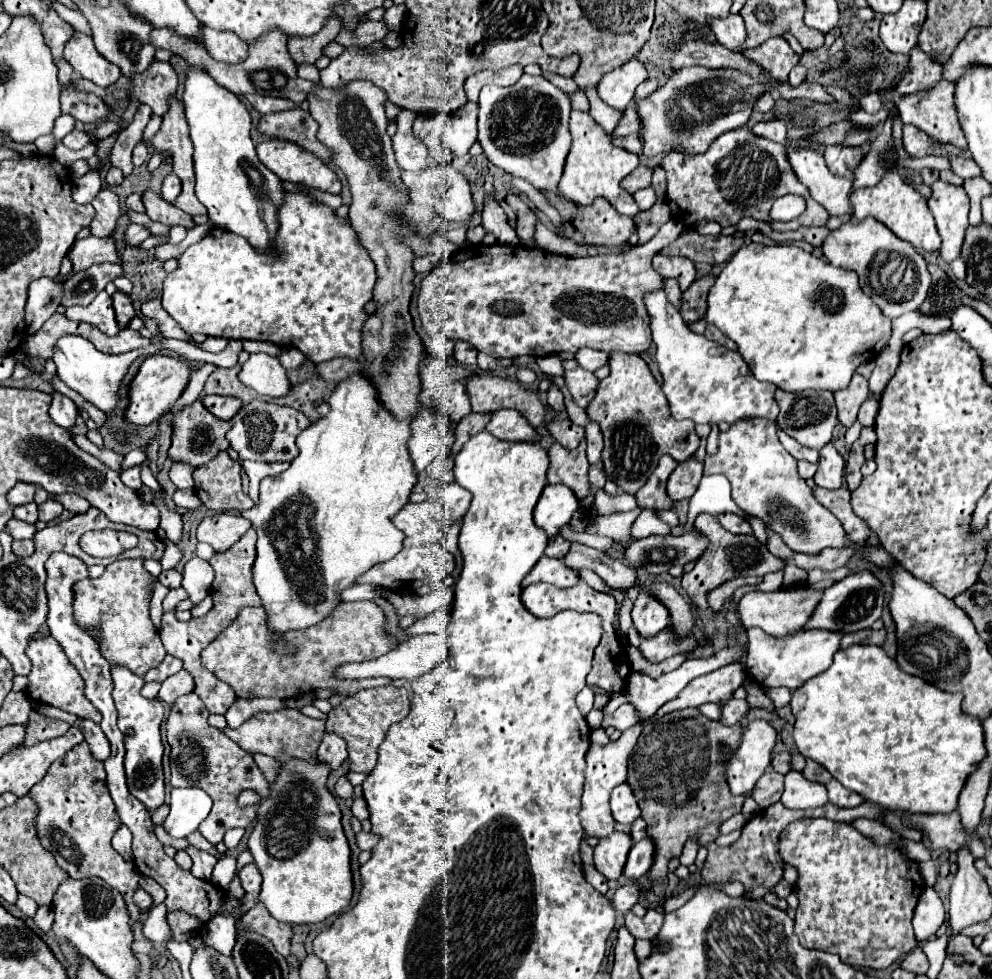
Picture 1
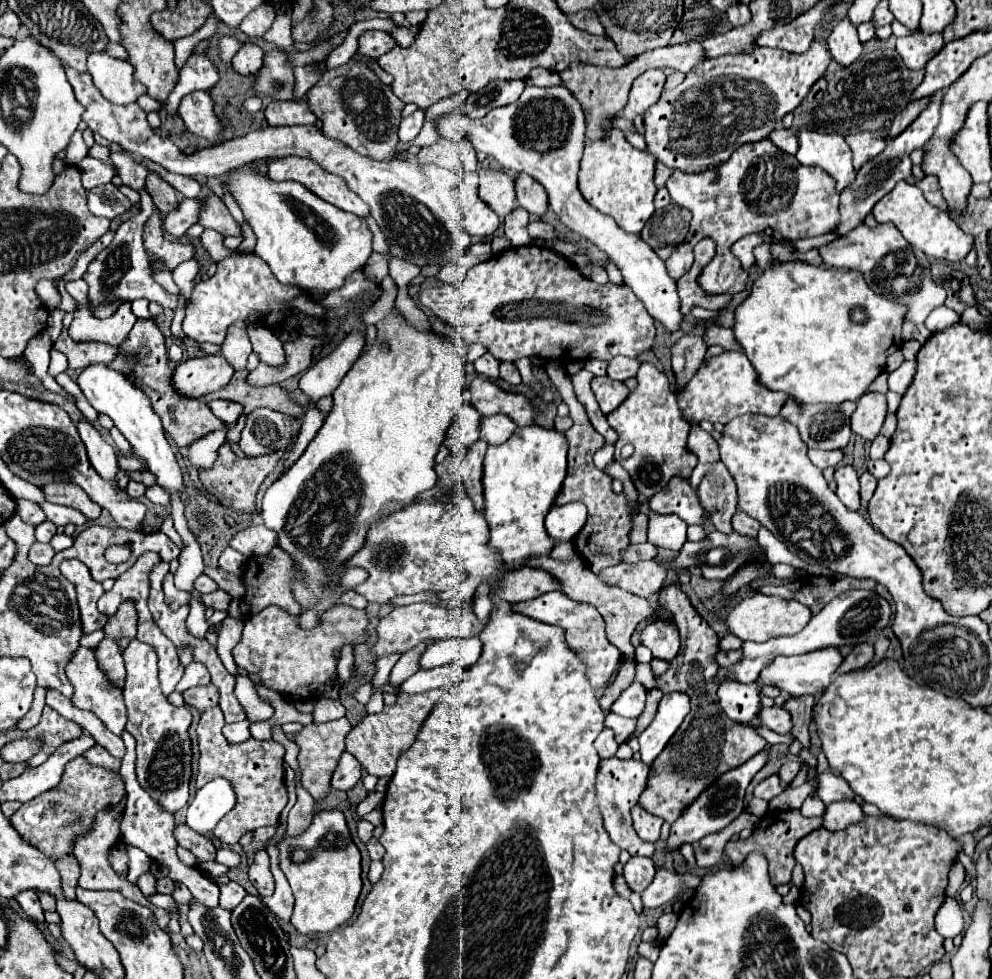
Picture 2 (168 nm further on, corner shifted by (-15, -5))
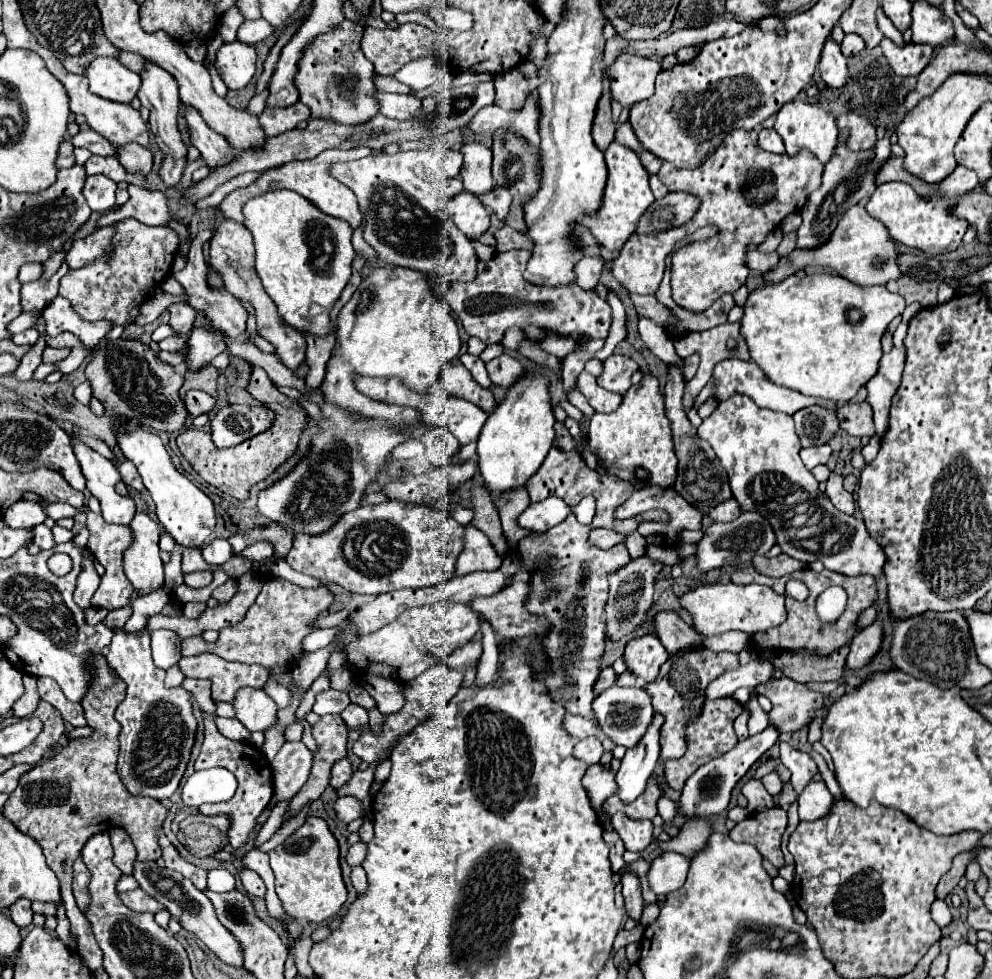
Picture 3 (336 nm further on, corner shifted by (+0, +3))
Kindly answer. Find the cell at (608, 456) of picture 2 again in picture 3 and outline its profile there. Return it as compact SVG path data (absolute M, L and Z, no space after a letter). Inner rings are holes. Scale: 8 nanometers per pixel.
M574 385L572 387L572 393L568 393L568 401L574 405L574 407L578 407L586 417L592 417L596 411L590 407L590 403L586 401L586 397L580 393L580 389L578 389L578 385Z

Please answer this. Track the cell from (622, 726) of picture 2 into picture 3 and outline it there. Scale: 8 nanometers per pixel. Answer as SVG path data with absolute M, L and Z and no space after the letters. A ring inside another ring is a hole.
M566 713L566 717L564 717L564 721L562 721L562 727L576 739L576 741L582 741L582 739L586 739L586 737L590 737L590 735L602 735L602 731L600 731L600 727L598 727L598 721L592 717L592 719L588 719L588 717L576 717L576 715L568 715Z

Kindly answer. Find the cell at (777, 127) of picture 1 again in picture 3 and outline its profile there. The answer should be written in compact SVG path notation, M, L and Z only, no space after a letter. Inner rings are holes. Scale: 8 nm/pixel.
M762 129L758 135L758 143L762 149L766 149L770 153L786 153L784 141L782 141L782 137L778 137L778 133L774 129Z

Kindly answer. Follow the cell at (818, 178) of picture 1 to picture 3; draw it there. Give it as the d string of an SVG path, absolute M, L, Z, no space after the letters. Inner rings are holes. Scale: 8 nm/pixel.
M790 101L788 105L784 105L784 109L780 109L780 113L776 113L776 123L774 123L776 133L784 139L786 145L786 153L794 155L798 149L806 147L810 149L822 163L826 163L836 149L836 135L838 135L838 125L836 125L836 117L832 113L828 113L826 109L808 103L808 101Z

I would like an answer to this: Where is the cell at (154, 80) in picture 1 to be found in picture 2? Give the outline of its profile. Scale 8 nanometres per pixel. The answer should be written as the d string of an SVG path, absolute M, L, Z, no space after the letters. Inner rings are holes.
M193 91L185 95L177 109L185 127L205 139L217 139L221 125L213 113L213 101L209 91Z

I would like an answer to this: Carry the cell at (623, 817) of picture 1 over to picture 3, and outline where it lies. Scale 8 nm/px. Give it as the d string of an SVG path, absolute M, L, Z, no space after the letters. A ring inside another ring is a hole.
M624 813L612 817L612 827L624 841L626 851L640 853L652 843L652 821L632 821Z

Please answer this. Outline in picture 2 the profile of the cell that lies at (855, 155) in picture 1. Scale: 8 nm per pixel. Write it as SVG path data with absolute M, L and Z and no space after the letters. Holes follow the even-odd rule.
M857 133L847 137L847 145L853 153L853 167L859 171L869 159L885 149L885 137L883 133Z

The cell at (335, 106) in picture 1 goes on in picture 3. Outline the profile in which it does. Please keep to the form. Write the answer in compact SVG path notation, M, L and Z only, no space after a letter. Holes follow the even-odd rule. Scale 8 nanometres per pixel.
M342 21L332 31L318 35L310 45L306 45L294 85L300 91L300 101L312 111L312 117L332 117L332 121L356 125L356 121L366 121L376 115L376 105L372 105L372 97L368 97L374 89L374 65L360 49L362 31L364 29L360 29L358 23Z

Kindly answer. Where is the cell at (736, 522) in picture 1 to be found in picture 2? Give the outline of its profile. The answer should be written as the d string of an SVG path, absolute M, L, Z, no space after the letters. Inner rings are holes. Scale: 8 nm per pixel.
M737 511L737 513L733 515L733 529L735 529L737 533L741 533L741 535L757 537L759 527L761 527L761 523L755 521L755 519L751 519L751 517L749 517L747 513L743 513L743 511Z

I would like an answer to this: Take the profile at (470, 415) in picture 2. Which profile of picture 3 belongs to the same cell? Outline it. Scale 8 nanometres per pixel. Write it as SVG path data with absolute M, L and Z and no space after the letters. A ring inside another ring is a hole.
M430 427L422 435L422 443L426 447L426 459L434 467L446 467L450 459L460 451L460 443L454 437L454 433L442 427Z

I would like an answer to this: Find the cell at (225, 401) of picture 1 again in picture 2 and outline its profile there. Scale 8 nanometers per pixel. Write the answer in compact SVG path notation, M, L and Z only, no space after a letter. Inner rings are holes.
M211 401L209 407L215 413L215 417L219 417L227 425L235 425L243 413L243 405L235 401Z

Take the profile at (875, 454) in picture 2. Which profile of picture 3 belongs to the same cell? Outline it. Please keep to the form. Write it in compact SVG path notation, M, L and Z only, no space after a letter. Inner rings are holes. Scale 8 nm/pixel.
M874 435L874 437L870 439L870 443L862 449L862 455L864 455L864 459L866 459L866 465L868 465L868 463L872 463L872 461L876 459L878 449L880 449L880 439Z

